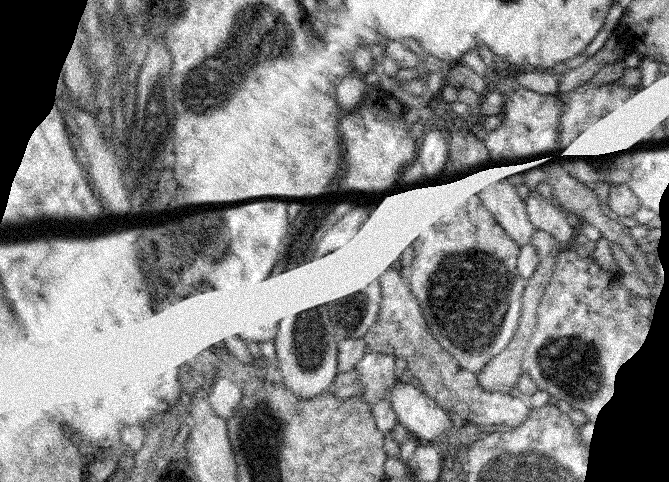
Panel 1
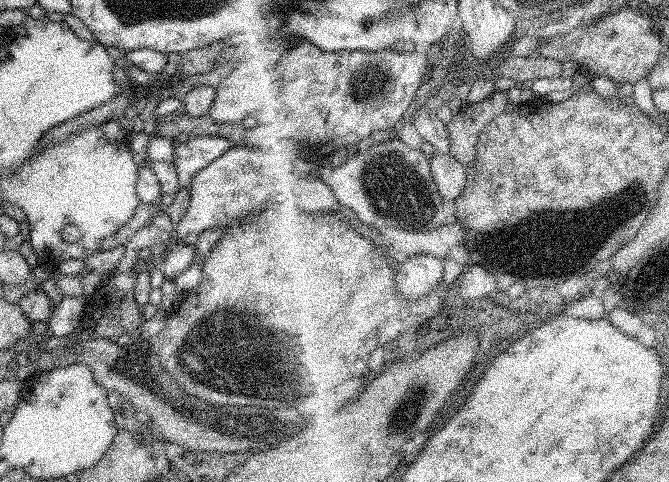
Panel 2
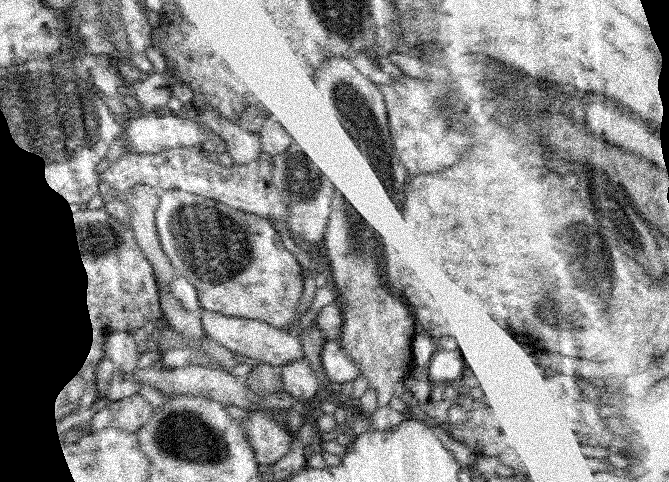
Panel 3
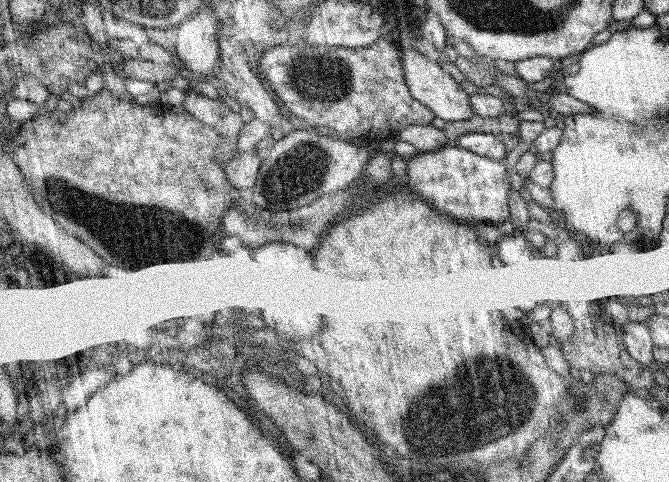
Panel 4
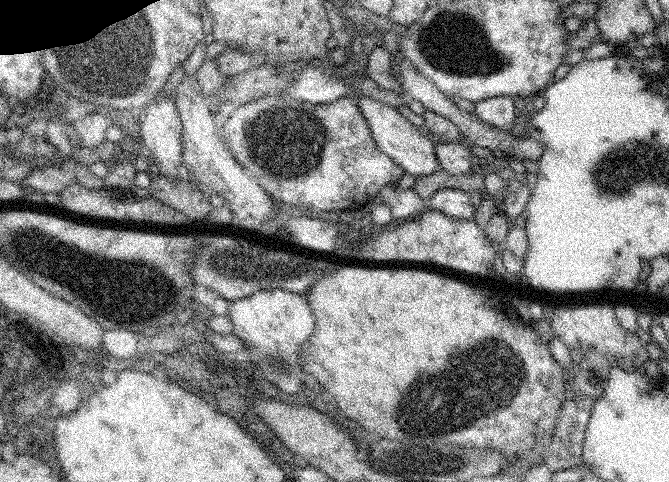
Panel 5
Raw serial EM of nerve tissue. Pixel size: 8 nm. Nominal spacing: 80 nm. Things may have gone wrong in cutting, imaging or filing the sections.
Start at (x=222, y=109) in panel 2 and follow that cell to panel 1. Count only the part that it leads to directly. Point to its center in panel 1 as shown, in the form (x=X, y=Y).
(x=508, y=211)

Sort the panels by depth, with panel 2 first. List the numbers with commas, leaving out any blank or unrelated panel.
2, 4, 5, 3, 1

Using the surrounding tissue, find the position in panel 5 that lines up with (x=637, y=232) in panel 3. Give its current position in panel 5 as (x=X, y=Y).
(x=434, y=472)

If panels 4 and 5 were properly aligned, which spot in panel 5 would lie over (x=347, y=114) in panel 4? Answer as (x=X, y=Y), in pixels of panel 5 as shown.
(x=319, y=181)

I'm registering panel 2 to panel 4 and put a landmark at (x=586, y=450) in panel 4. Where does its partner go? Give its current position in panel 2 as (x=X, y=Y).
(x=128, y=411)

